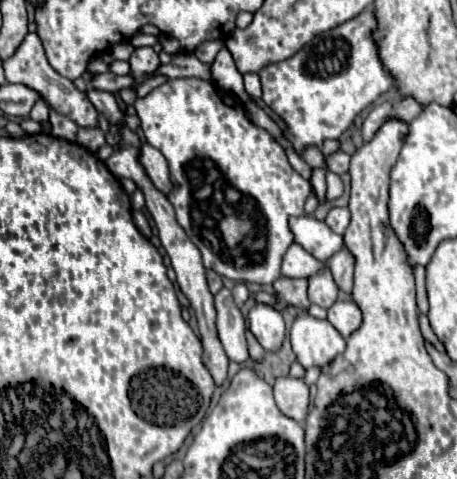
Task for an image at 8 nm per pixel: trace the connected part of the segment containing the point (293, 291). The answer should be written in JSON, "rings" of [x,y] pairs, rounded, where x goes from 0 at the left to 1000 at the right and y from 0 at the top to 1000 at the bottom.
{"rings":[[[617,576],[600,589],[600,601],[604,601],[604,622],[608,622],[608,635],[600,643],[617,647],[630,635],[639,635],[639,639],[674,647],[678,626],[674,626],[674,614],[670,614],[670,605],[674,605],[670,580],[621,580]]]}

